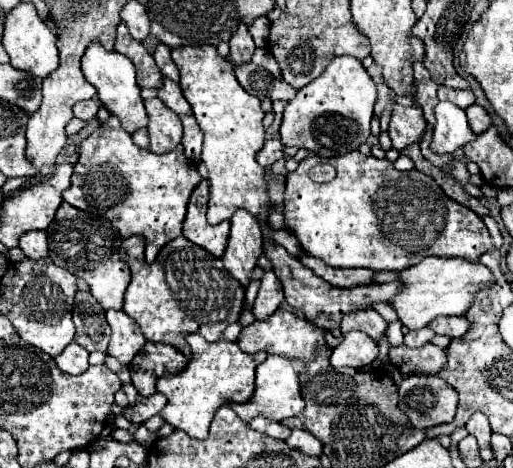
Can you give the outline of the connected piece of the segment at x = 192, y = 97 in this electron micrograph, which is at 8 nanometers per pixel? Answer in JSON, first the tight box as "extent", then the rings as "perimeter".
{"extent":[171,45,273,235],"perimeter":[[[213,45],[179,47],[171,51],[171,57],[181,73],[179,85],[183,89],[183,95],[193,107],[199,127],[205,133],[201,161],[209,171],[211,183],[207,221],[211,225],[217,225],[221,221],[231,219],[237,209],[245,209],[253,217],[257,217],[263,235],[273,233],[273,229],[267,227],[269,213],[265,213],[265,209],[269,209],[269,195],[265,189],[267,171],[255,159],[265,143],[265,111],[261,109],[261,101],[249,95],[239,85],[233,75],[233,69],[229,67],[229,59],[221,57]]]}

